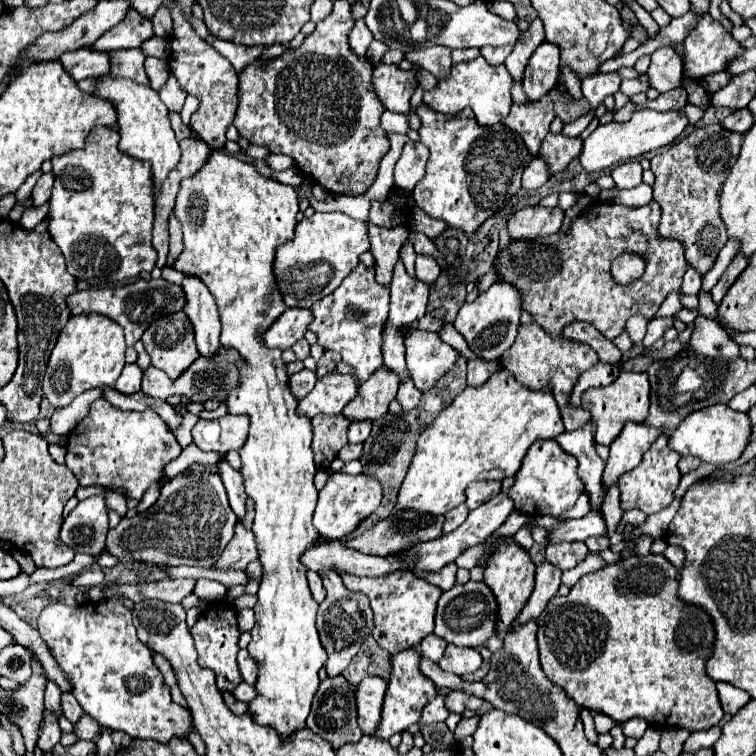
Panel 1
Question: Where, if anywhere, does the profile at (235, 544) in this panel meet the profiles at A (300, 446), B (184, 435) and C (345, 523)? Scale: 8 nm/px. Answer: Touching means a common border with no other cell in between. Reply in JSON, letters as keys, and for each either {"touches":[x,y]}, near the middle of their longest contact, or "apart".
{"A":{"touches":[254,543]},"B":"apart","C":"apart"}

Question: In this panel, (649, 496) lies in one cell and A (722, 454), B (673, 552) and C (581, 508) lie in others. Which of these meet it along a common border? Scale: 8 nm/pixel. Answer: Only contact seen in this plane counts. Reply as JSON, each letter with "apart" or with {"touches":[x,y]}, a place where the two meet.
{"A":{"touches":[673,448]},"B":"apart","C":"apart"}

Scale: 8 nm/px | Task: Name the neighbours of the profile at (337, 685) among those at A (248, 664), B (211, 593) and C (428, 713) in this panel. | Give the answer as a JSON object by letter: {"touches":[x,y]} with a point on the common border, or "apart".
{"A":"apart","B":"apart","C":"apart"}

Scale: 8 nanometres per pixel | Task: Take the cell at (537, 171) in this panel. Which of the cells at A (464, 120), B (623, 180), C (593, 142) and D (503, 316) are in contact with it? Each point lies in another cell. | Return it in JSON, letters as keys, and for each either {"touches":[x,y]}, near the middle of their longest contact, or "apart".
{"A":{"touches":[523,172]},"B":"apart","C":"apart","D":"apart"}

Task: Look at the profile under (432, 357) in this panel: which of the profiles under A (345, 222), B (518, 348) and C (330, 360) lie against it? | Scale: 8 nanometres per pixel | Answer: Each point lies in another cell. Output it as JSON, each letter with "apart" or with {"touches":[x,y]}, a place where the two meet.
{"A":"apart","B":"apart","C":"apart"}

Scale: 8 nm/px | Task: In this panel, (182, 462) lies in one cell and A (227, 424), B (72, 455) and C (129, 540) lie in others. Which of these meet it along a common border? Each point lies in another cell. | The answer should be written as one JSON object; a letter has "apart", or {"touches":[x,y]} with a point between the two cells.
{"A":{"touches":[207,450]},"B":{"touches":[170,463]},"C":{"touches":[176,475]}}

